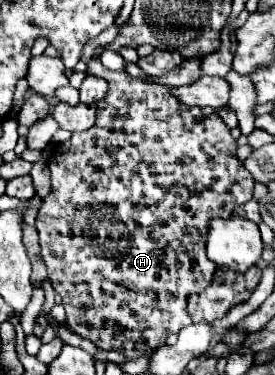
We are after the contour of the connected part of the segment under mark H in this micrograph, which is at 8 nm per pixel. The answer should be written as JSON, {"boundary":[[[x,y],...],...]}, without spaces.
{"boundary":[[[95,59],[87,63],[87,73],[103,75],[103,79],[109,83],[109,93],[105,95],[105,99],[97,103],[97,123],[87,131],[73,133],[69,141],[59,143],[55,151],[49,155],[47,165],[51,169],[51,193],[45,197],[43,207],[39,209],[35,227],[39,231],[41,257],[47,265],[49,279],[55,291],[61,295],[63,299],[61,303],[67,311],[67,327],[79,337],[93,341],[97,347],[105,351],[121,351],[127,359],[137,359],[141,355],[151,353],[161,343],[165,343],[167,335],[177,333],[179,329],[183,329],[183,325],[191,323],[191,317],[187,313],[187,297],[205,290],[217,269],[216,265],[205,255],[209,219],[217,219],[217,217],[229,219],[235,207],[251,201],[255,179],[251,177],[251,173],[247,173],[243,161],[239,161],[237,141],[231,137],[229,127],[223,123],[219,115],[205,117],[201,115],[199,107],[187,107],[179,103],[179,99],[171,93],[171,87],[135,79],[127,75],[125,71],[109,71]]]}

